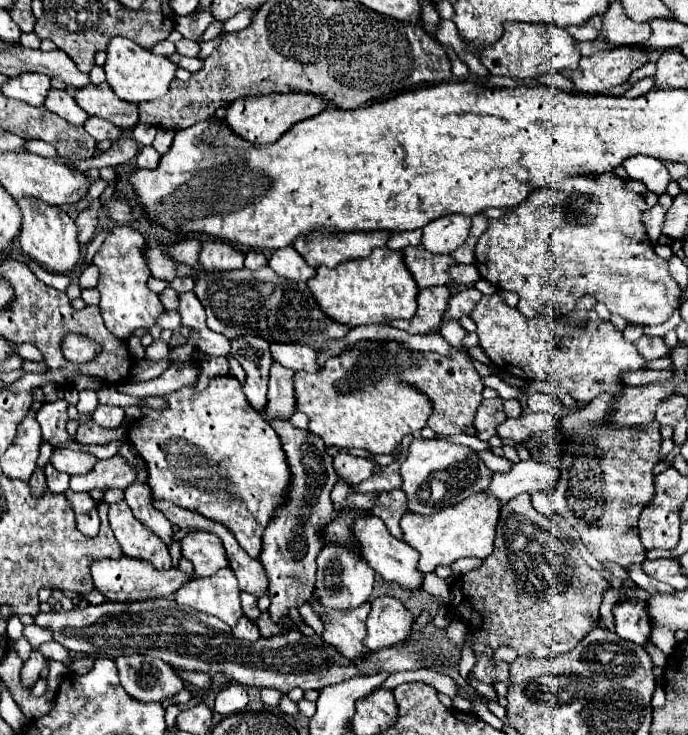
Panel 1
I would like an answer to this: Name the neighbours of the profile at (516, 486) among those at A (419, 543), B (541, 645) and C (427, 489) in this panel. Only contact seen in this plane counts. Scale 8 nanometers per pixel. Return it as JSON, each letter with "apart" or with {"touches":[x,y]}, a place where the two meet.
{"A":{"touches":[492,496]},"B":{"touches":[515,496]},"C":{"touches":[489,481]}}

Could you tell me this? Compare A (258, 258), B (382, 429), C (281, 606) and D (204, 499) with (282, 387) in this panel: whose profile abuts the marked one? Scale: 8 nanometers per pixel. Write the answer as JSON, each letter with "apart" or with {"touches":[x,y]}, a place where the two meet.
{"A":"apart","B":{"touches":[293,391]},"C":{"touches":[277,418]},"D":{"touches":[265,418]}}

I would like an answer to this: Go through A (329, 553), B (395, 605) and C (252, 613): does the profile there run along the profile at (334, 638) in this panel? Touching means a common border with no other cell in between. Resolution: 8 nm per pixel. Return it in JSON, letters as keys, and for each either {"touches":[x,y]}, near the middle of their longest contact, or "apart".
{"A":{"touches":[336,608]},"B":{"touches":[367,618]},"C":"apart"}

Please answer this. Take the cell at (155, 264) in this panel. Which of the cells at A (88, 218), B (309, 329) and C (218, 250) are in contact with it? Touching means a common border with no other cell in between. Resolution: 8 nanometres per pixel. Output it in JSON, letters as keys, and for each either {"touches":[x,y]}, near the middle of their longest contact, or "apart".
{"A":"apart","B":{"touches":[170,256]},"C":"apart"}

